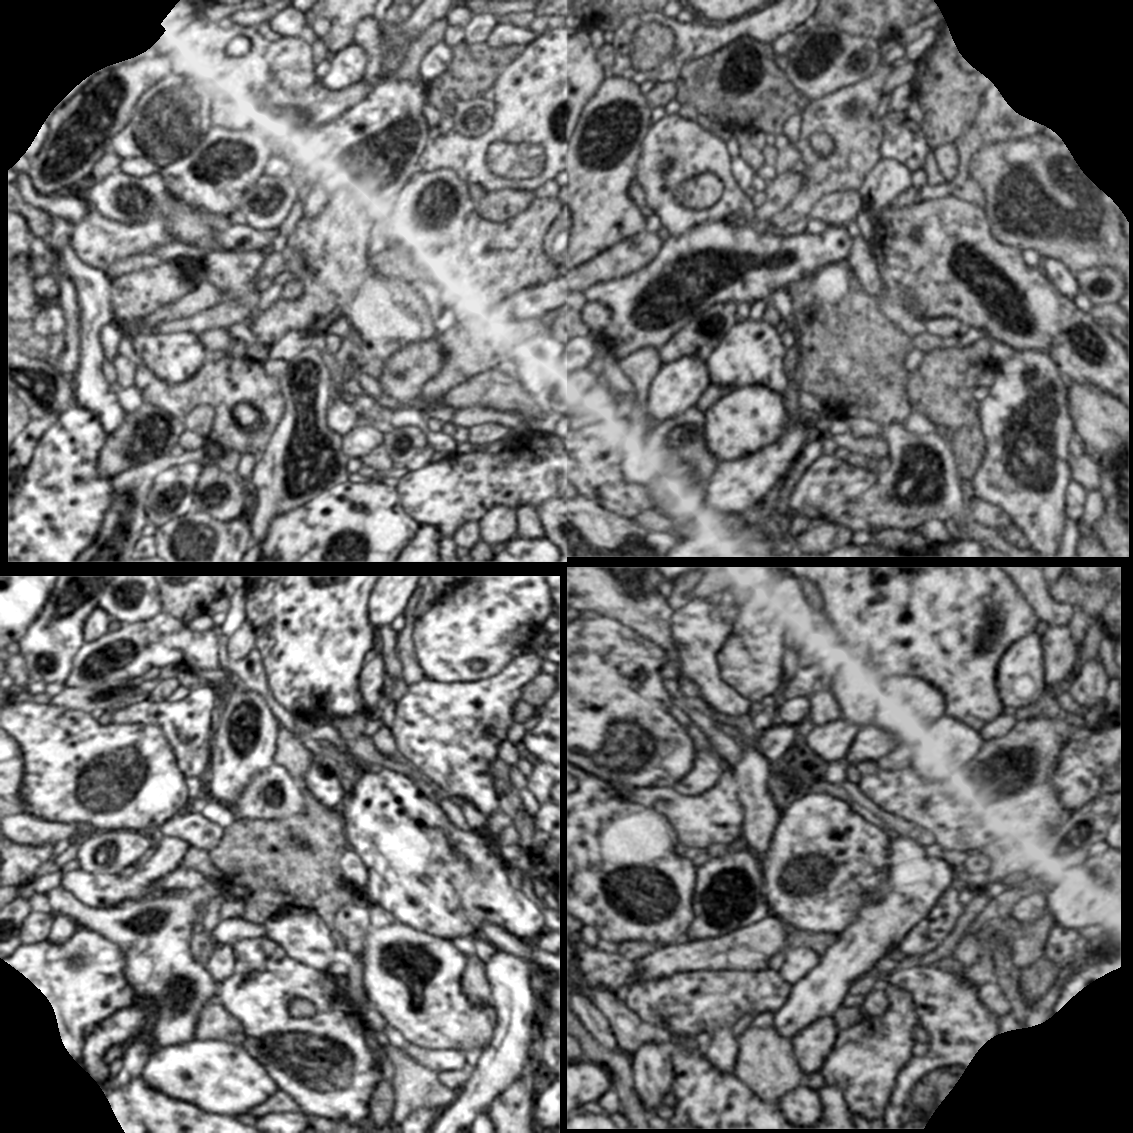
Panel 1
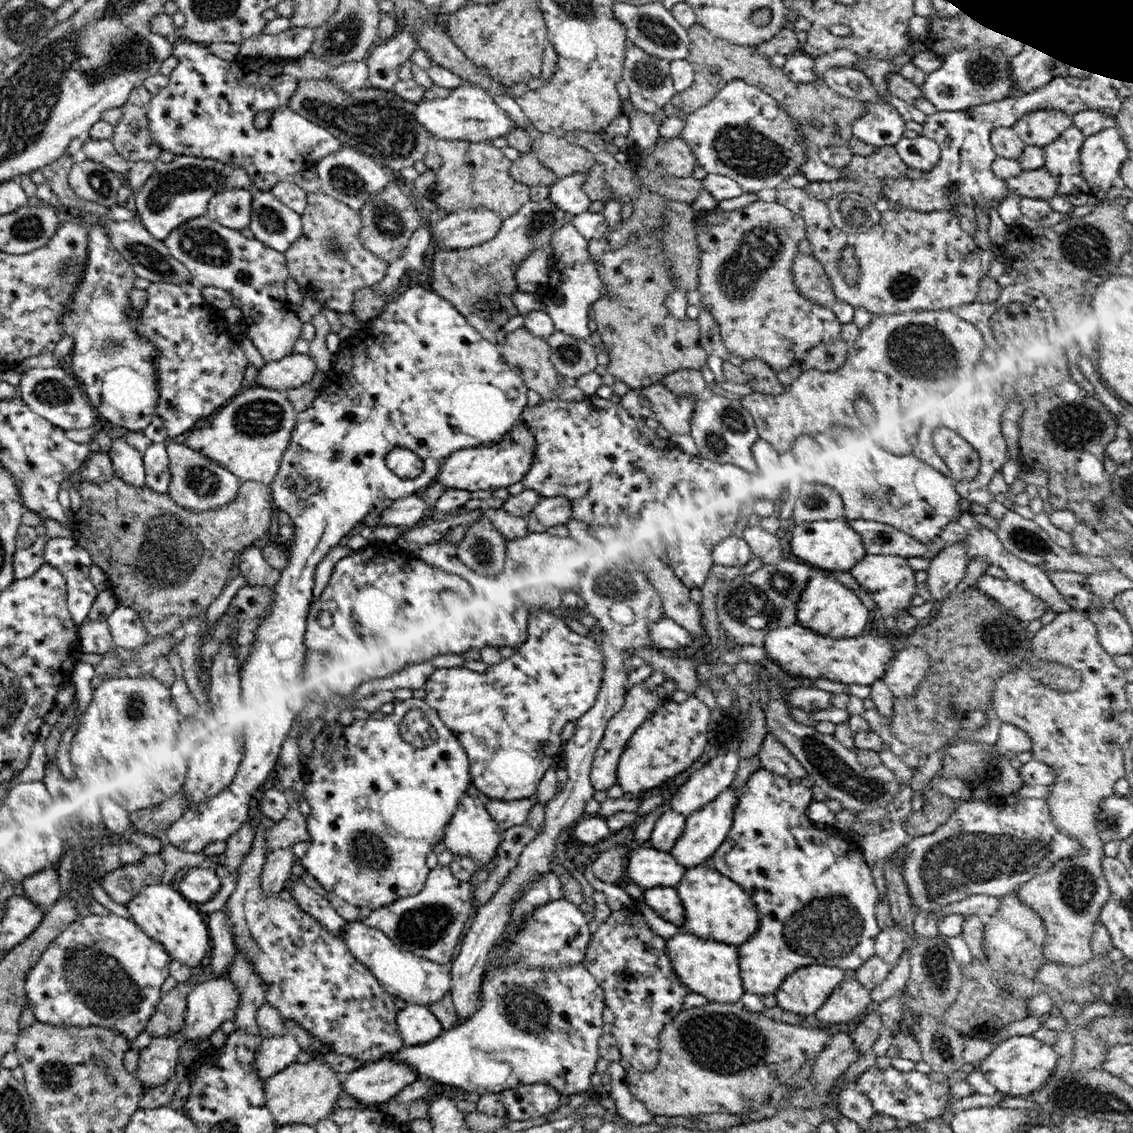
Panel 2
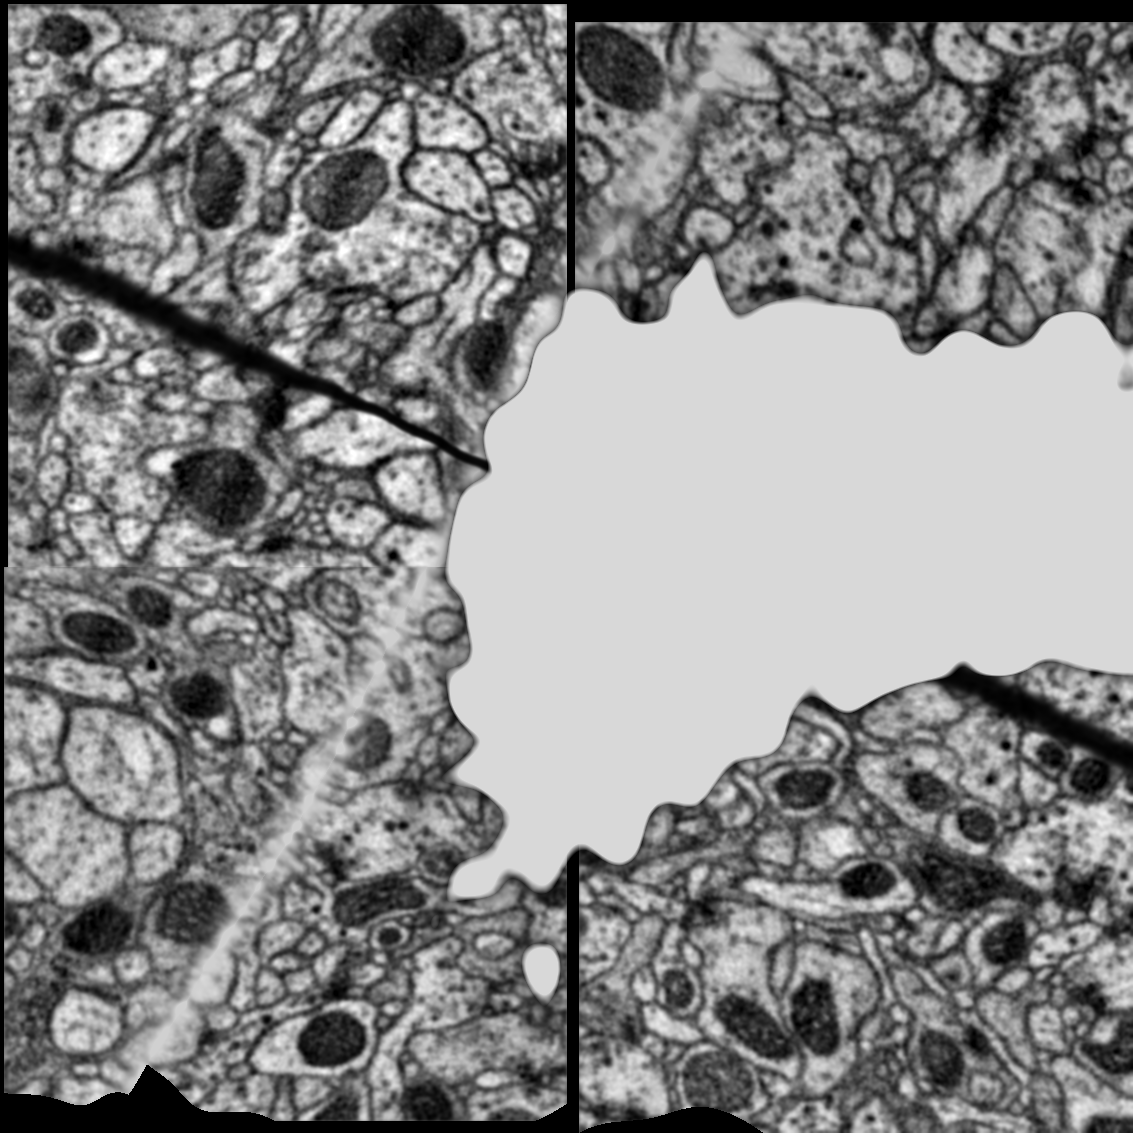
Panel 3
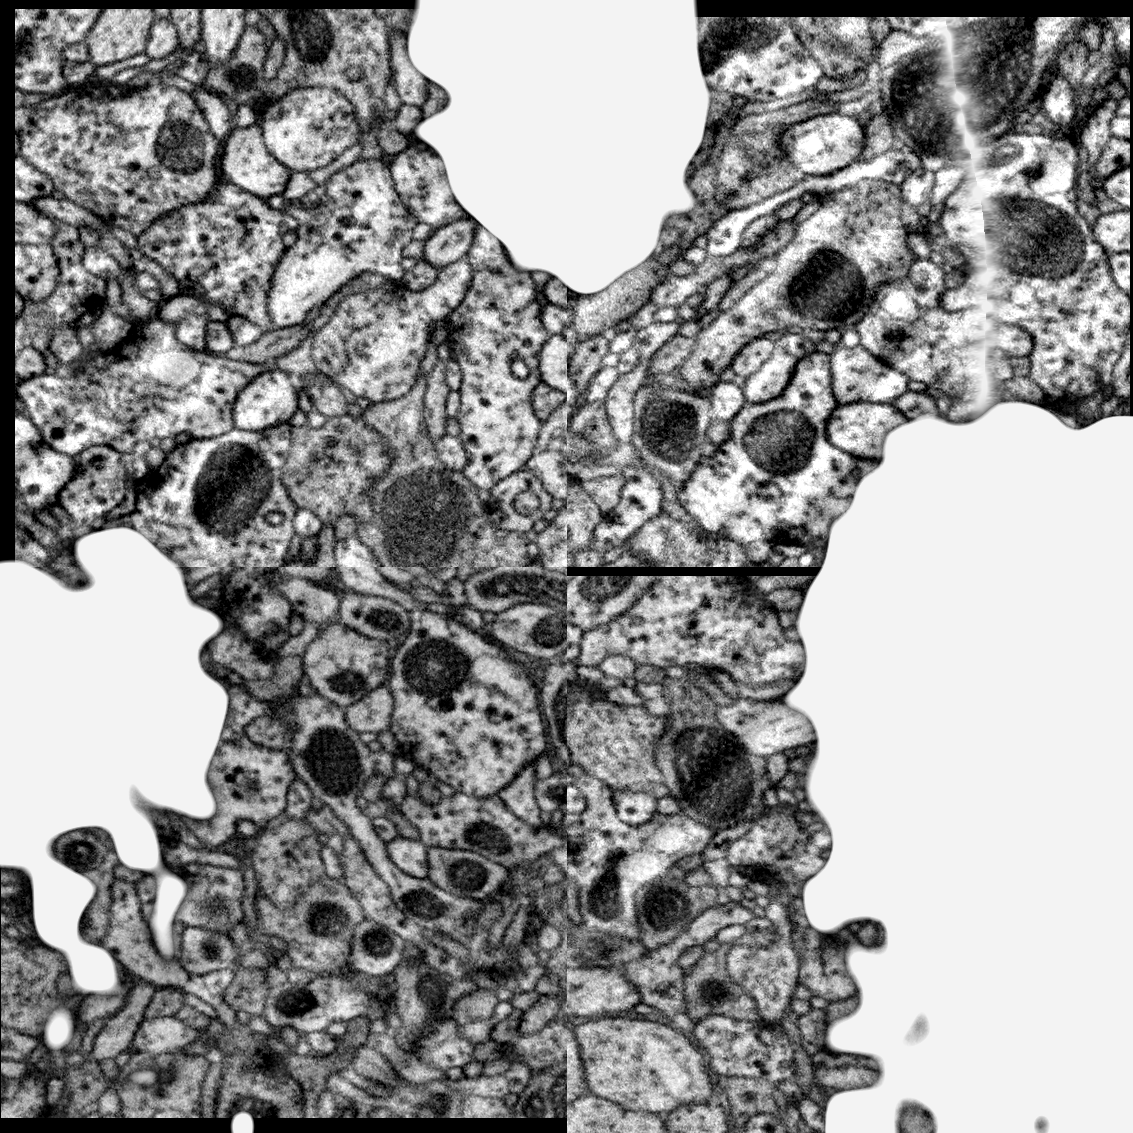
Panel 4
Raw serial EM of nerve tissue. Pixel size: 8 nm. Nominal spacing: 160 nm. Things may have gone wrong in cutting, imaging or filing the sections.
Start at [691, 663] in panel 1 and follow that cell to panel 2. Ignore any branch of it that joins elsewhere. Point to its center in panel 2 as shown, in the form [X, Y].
[638, 701]

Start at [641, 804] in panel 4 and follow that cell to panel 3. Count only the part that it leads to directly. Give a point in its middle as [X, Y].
[132, 532]

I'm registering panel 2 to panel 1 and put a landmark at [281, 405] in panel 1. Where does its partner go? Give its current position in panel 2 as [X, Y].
[508, 227]

